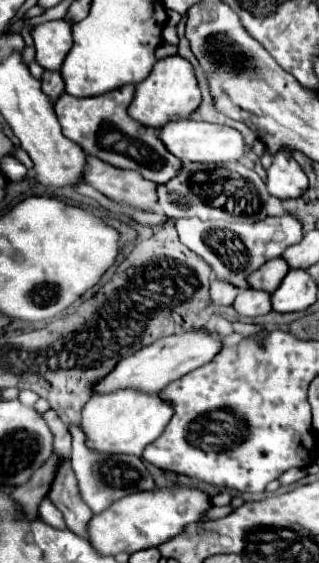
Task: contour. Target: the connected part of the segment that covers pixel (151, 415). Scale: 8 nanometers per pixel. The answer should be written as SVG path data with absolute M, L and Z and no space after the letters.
M118 390L112 394L96 394L90 398L90 402L82 410L82 432L86 434L86 446L94 452L122 452L122 454L134 454L140 456L142 450L152 444L166 428L166 424L172 418L172 408L158 396L148 396L136 390Z

